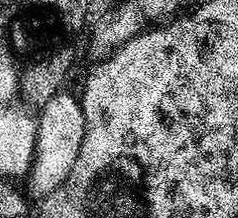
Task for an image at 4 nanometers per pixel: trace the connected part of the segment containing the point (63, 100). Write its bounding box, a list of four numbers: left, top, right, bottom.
[27,92,84,200]

